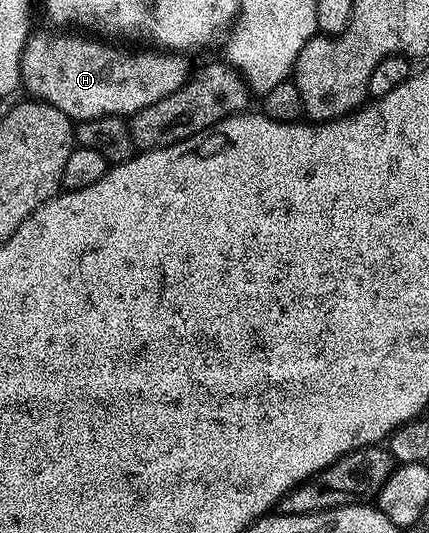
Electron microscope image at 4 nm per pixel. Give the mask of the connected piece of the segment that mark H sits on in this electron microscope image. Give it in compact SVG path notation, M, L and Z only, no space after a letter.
M42 31L31 34L26 40L26 48L22 51L22 81L21 86L27 87L31 91L35 100L52 105L56 109L60 109L60 113L64 113L71 121L81 121L84 119L95 119L96 117L108 117L109 115L121 115L129 117L136 114L140 109L144 109L147 105L152 105L156 101L164 101L164 97L168 97L168 93L176 93L176 89L180 89L191 78L192 67L190 71L190 63L185 59L186 55L175 53L170 49L156 49L160 51L129 51L126 47L113 47L110 43L101 43L98 39L85 39L82 35L53 35L50 31Z

